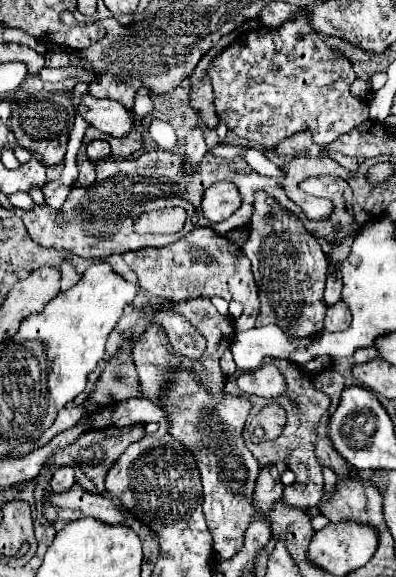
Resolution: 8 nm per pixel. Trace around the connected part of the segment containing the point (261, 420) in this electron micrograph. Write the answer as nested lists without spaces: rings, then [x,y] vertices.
[[[274,405],[266,407],[268,411],[260,411],[254,419],[252,419],[252,427],[262,427],[264,429],[264,437],[266,441],[270,439],[276,439],[284,427],[284,419],[286,419],[286,413],[282,413],[280,409],[276,409]]]

